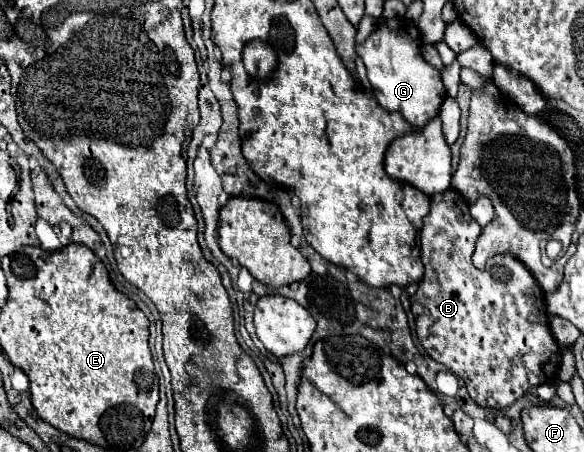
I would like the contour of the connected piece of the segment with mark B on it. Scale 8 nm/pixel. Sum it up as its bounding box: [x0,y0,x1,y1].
[411,188,561,408]

